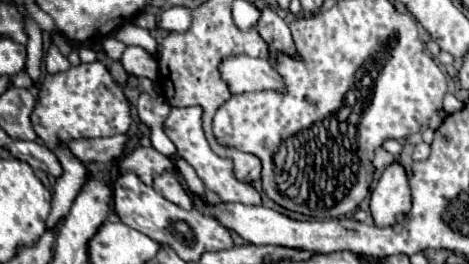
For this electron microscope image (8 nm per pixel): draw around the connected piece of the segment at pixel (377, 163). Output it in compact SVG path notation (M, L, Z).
M380 147L380 149L376 149L376 153L374 153L372 165L374 165L376 169L384 169L384 167L388 167L392 161L394 161L394 155L390 155L388 151L384 151L384 149Z

